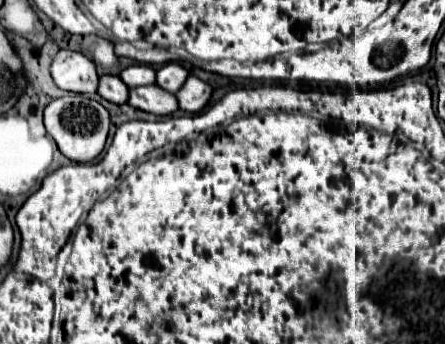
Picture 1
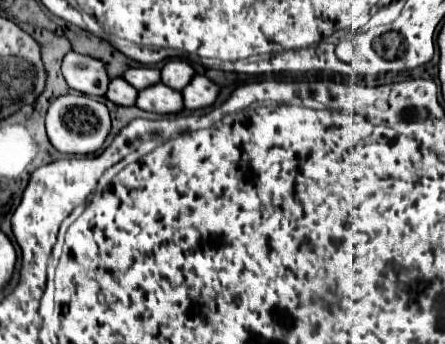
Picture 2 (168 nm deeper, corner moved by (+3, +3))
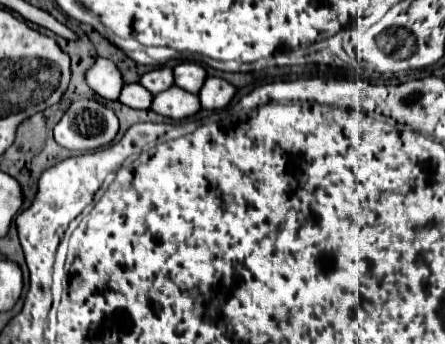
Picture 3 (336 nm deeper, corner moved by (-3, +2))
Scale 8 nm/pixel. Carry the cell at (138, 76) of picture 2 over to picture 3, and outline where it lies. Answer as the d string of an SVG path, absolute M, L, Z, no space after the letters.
M170 67L152 69L152 71L148 71L148 73L144 73L144 75L140 77L140 85L146 87L152 95L162 93L162 91L166 91L168 87L174 85L174 81L172 81L172 69L170 69Z

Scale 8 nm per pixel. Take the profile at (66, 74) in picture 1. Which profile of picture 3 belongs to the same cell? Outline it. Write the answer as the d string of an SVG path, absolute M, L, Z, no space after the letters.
M96 57L92 67L86 71L86 83L96 95L108 101L116 101L124 81L120 79L120 71L112 61L104 57Z

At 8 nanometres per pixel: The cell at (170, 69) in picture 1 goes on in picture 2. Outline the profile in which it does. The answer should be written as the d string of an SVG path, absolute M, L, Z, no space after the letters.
M170 60L162 68L162 84L170 86L174 90L186 88L186 84L192 80L192 76L194 76L194 68L186 60Z

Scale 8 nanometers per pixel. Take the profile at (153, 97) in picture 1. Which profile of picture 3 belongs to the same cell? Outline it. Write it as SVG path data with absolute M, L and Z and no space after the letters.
M172 85L170 89L154 95L150 109L158 115L180 121L180 119L192 117L200 109L200 99L198 99L198 95L192 95L176 85Z

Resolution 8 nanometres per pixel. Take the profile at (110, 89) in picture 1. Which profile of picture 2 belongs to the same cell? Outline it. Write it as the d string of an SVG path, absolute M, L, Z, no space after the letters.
M114 78L108 86L106 98L112 100L118 106L134 106L136 98L138 98L138 90L130 88L130 84L126 84L126 80L122 78Z

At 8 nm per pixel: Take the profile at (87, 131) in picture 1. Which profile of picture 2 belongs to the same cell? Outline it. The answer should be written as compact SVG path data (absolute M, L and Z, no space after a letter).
M66 94L50 104L46 114L46 132L58 152L70 156L86 156L100 150L106 136L110 134L110 114L102 102L92 100L90 96Z

